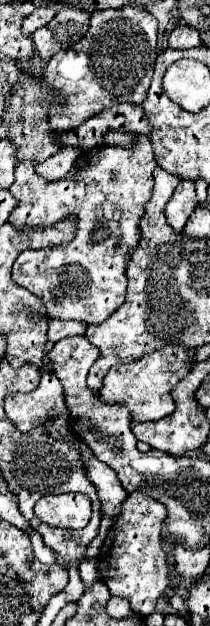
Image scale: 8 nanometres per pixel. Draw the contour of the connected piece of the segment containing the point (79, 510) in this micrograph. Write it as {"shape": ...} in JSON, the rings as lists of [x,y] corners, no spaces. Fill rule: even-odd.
{"shape":[[[81,493],[58,494],[58,496],[42,496],[34,506],[34,514],[40,522],[50,524],[54,528],[84,528],[91,515],[91,501]]]}

